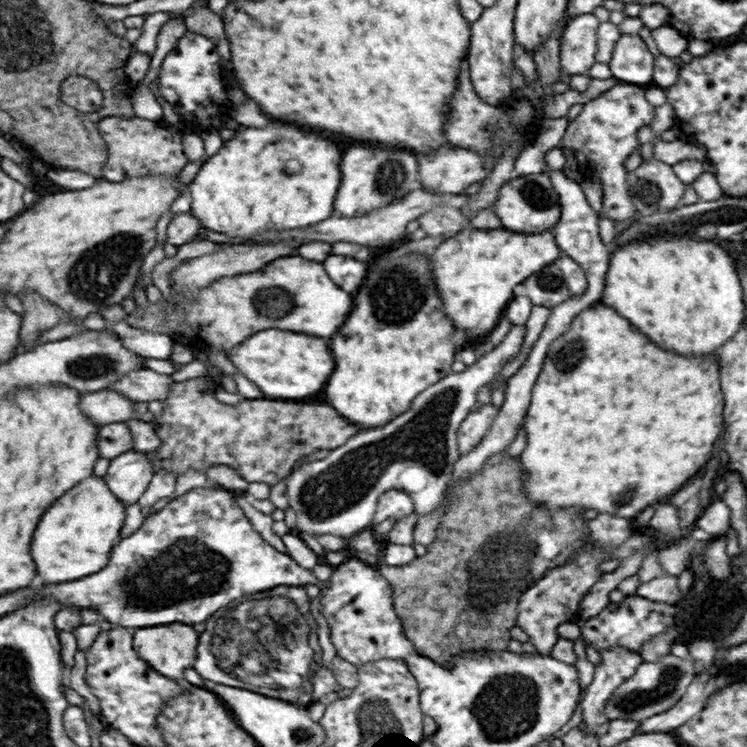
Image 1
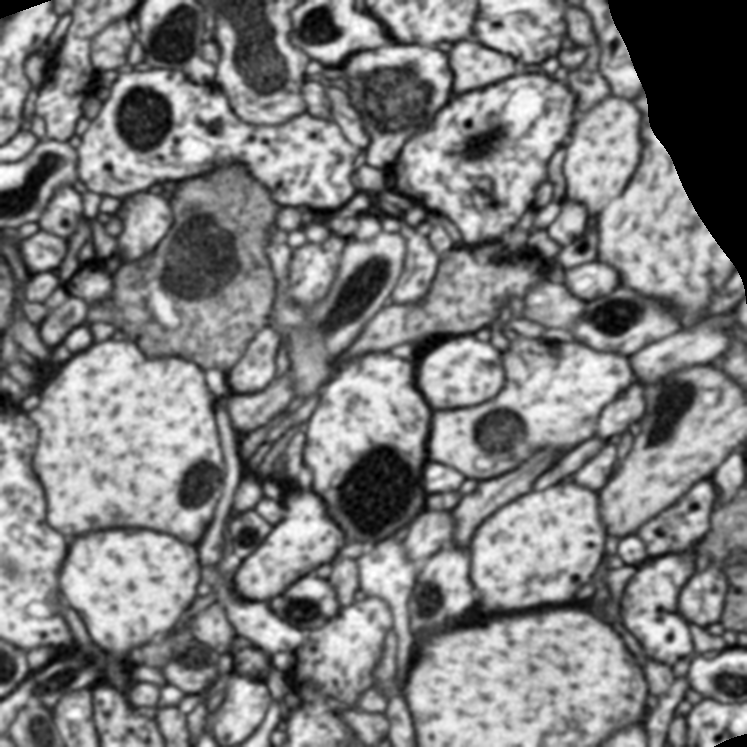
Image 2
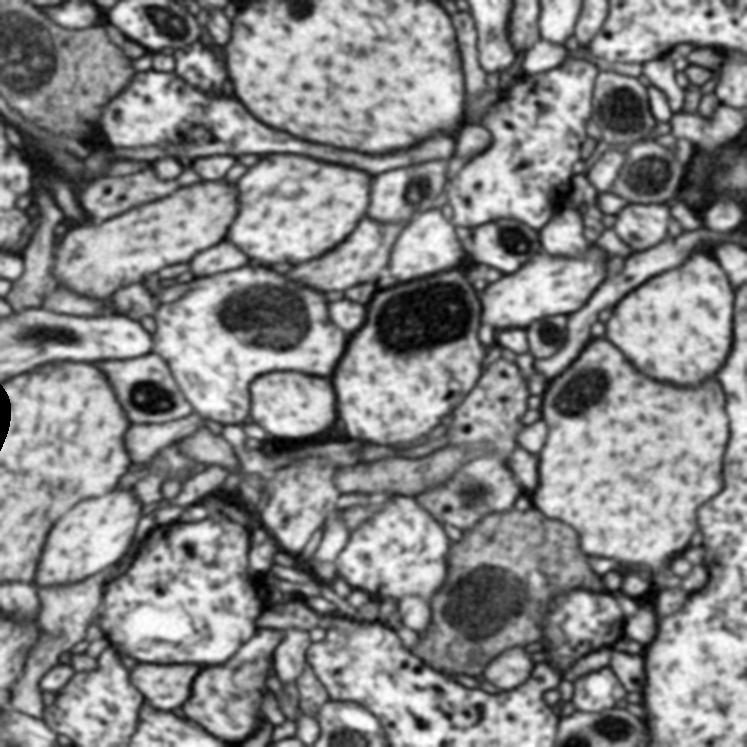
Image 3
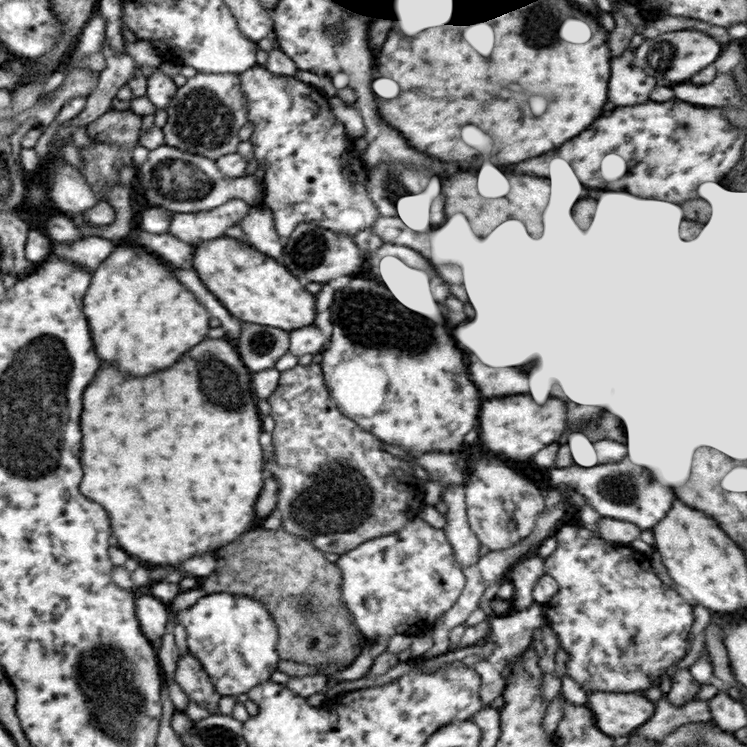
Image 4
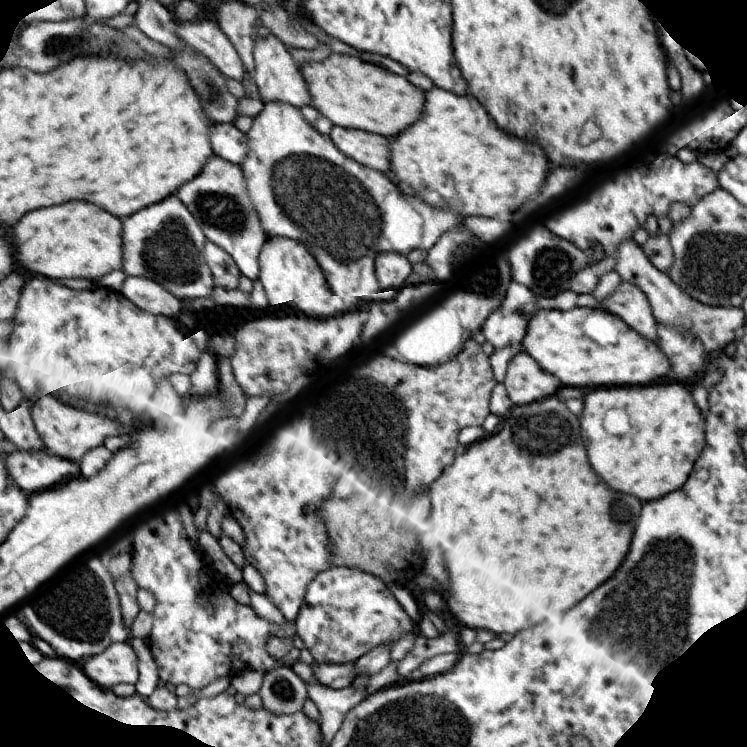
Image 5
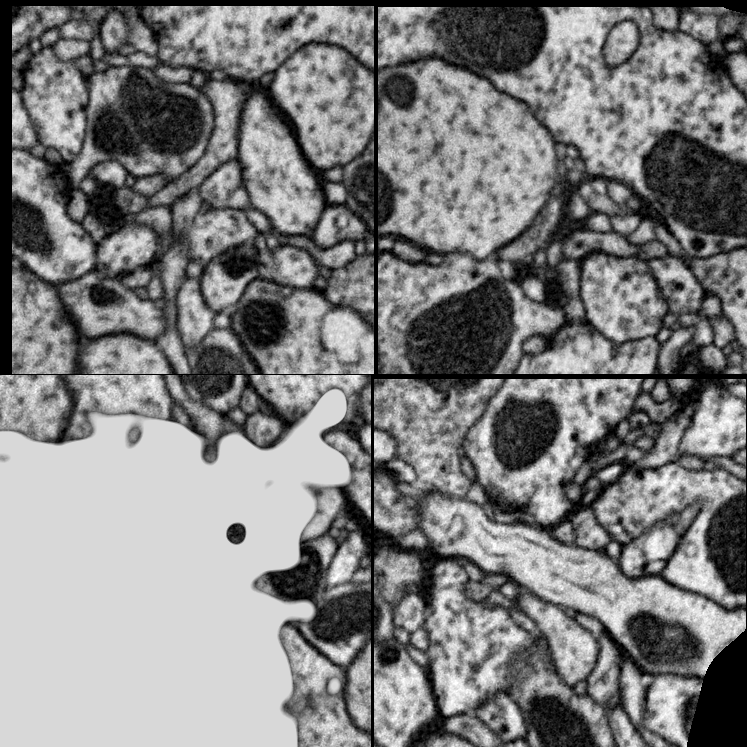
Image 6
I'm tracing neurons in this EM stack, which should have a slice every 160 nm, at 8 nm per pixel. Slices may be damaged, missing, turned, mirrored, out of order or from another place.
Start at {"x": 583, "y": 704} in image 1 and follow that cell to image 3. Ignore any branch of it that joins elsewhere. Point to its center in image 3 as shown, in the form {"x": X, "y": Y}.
{"x": 597, "y": 691}

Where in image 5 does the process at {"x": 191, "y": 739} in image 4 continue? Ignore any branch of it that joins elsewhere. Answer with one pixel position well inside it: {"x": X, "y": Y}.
{"x": 283, "y": 690}

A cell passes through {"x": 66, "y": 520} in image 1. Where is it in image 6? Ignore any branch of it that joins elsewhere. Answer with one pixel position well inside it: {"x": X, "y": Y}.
{"x": 391, "y": 697}

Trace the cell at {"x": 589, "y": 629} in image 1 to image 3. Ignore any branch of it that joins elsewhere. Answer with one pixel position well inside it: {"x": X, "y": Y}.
{"x": 629, "y": 668}

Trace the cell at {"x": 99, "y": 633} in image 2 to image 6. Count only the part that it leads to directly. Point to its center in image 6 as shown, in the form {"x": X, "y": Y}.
{"x": 334, "y": 100}

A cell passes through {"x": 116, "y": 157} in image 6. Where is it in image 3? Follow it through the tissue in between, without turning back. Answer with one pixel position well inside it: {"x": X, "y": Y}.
{"x": 620, "y": 107}

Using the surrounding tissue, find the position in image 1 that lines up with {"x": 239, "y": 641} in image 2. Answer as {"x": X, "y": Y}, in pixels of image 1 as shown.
{"x": 586, "y": 184}

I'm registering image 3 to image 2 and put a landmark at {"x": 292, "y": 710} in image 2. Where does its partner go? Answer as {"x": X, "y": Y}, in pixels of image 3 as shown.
{"x": 576, "y": 157}

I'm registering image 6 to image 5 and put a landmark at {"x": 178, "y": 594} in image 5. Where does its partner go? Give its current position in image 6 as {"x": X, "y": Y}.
{"x": 685, "y": 447}

